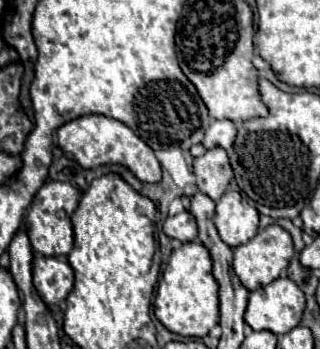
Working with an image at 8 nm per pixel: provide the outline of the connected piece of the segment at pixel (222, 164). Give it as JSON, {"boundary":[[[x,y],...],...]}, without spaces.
{"boundary":[[[221,147],[209,149],[205,151],[205,155],[195,157],[193,167],[199,191],[209,195],[213,201],[217,201],[225,193],[229,181],[233,179],[233,169],[229,165],[227,151]]]}

